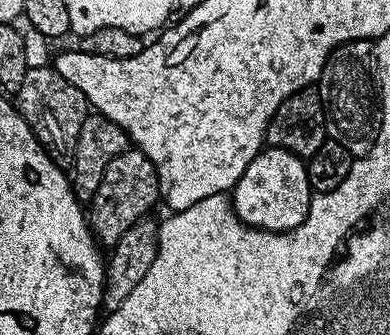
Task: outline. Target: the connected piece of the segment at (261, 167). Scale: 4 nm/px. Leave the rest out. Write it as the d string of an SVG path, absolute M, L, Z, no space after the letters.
M263 148L252 163L248 163L246 176L238 180L232 190L234 212L246 225L266 229L269 233L288 233L300 227L308 215L312 190L306 174L306 161L292 151Z

